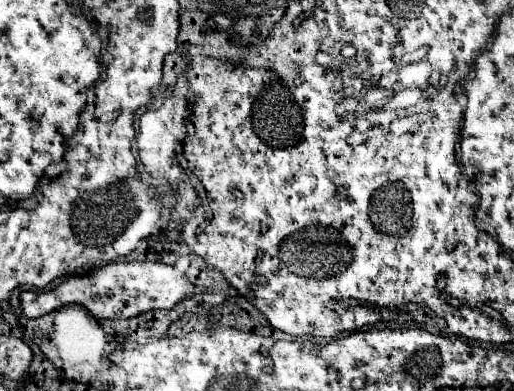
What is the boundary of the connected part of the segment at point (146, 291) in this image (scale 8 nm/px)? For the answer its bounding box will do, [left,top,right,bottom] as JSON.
[21,263,195,319]

